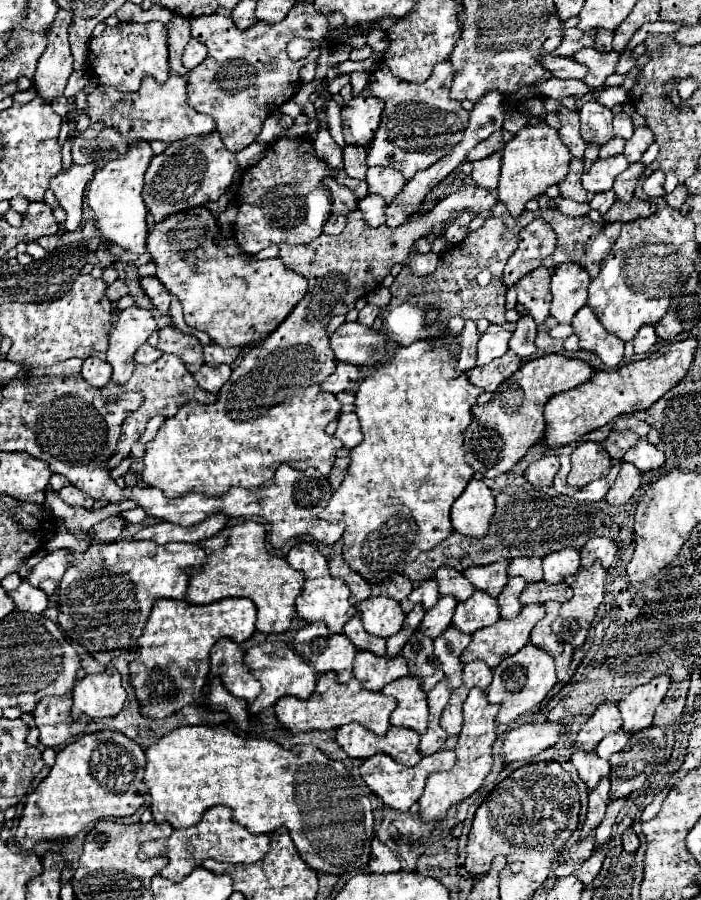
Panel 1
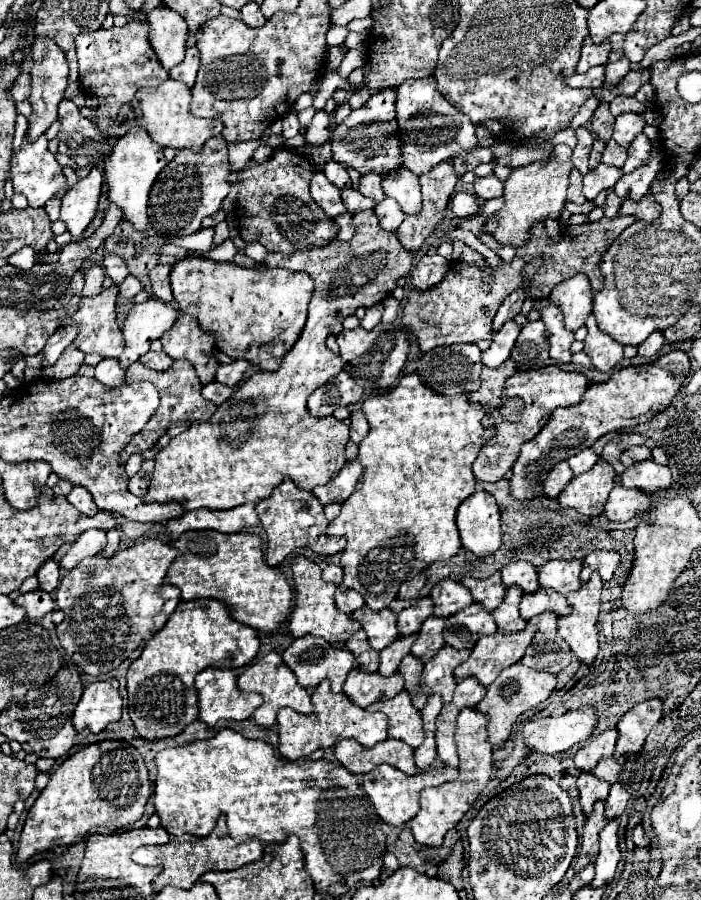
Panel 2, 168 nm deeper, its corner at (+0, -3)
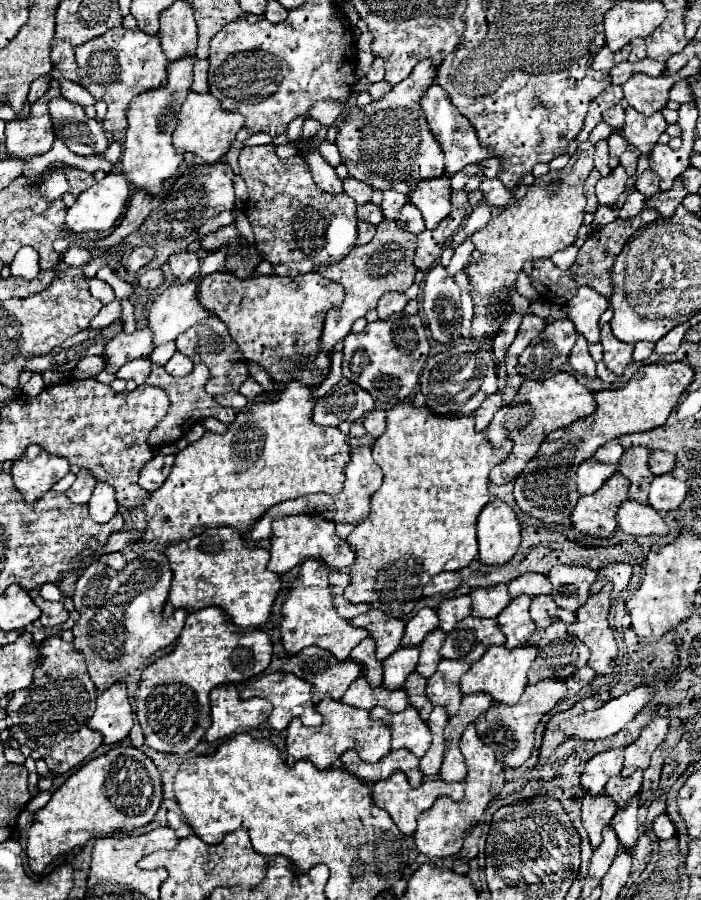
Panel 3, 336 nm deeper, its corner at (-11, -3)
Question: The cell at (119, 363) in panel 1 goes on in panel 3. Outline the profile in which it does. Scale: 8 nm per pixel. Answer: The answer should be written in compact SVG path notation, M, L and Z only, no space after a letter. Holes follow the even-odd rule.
M198 281L166 287L148 311L148 327L154 333L154 347L174 341L194 323L206 319L210 313L196 301Z

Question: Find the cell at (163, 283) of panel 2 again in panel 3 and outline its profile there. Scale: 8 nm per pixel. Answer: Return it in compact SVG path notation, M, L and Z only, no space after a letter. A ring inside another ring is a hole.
M180 251L180 253L170 255L168 265L170 265L172 273L174 273L176 283L188 283L188 281L192 281L192 277L200 269L200 261L198 261L196 253L190 253L190 251Z

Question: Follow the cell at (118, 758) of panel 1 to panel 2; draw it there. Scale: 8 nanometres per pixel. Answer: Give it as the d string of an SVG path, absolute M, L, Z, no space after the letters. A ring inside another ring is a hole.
M101 741L87 745L51 773L49 785L29 809L19 839L17 861L25 863L35 853L57 845L75 845L83 841L93 827L121 831L141 819L149 795L151 785L147 779L147 767L135 747L127 741Z

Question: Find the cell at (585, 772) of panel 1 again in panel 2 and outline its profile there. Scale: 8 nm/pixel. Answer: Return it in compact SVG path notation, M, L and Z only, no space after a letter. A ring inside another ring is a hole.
M581 773L577 779L577 789L579 789L579 803L583 809L583 815L589 817L593 813L593 805L597 801L605 801L609 795L609 783L599 781L593 773Z

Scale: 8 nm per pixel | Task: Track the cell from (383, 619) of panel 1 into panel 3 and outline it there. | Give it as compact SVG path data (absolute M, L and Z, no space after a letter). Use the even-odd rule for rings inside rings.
M370 609L368 613L354 617L352 625L364 627L370 633L370 637L376 641L376 655L382 661L400 649L400 641L404 635L402 619L394 619L394 617L384 615L382 611Z

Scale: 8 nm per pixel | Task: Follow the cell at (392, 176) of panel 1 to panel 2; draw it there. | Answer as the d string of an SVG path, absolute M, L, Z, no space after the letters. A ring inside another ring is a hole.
M399 167L383 177L383 189L387 197L393 197L407 215L421 211L421 185L419 177L409 169Z

